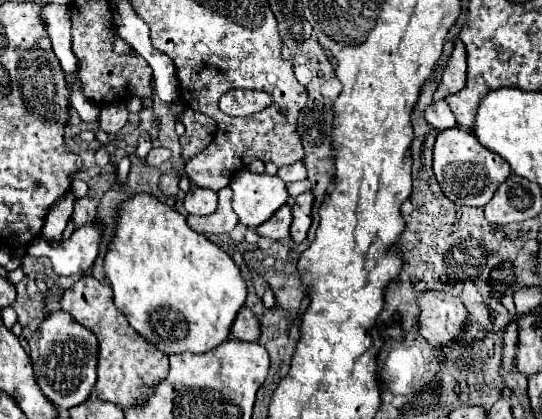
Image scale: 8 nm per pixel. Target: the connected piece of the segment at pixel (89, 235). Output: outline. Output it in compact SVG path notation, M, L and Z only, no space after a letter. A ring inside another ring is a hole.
M93 221L75 229L71 237L61 245L51 247L41 238L37 238L28 245L27 254L36 258L49 257L57 275L79 275L93 265L99 253L101 237L103 229L97 221Z

